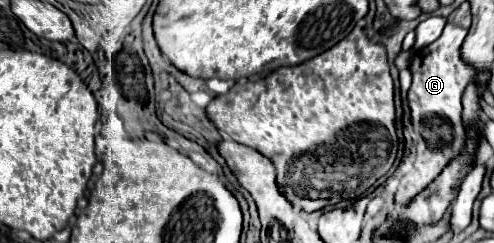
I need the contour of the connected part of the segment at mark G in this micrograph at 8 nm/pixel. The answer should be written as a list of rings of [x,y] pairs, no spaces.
[[[445,26],[443,34],[433,44],[429,44],[429,50],[417,52],[409,64],[413,84],[407,100],[411,110],[411,124],[419,136],[419,142],[417,160],[413,168],[401,178],[399,190],[395,192],[395,204],[399,206],[411,204],[411,200],[423,192],[435,180],[435,176],[439,176],[439,172],[443,172],[443,168],[463,150],[467,132],[461,120],[461,94],[475,73],[461,58],[461,44],[467,34],[468,30],[461,26]]]

